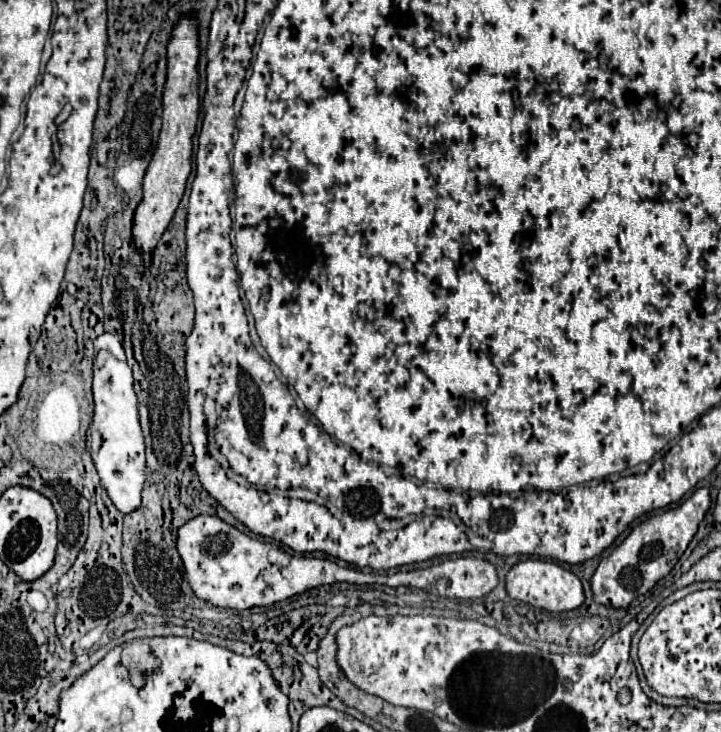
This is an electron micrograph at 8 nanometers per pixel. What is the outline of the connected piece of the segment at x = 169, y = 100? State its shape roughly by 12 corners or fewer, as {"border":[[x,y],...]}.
{"border":[[198,30],[168,44],[162,132],[132,242],[144,268],[190,176],[198,120]]}

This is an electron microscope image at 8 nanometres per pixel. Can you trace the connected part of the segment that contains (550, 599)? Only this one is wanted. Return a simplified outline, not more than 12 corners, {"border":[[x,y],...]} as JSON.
{"border":[[522,560],[506,592],[548,612],[584,602],[582,584],[556,562]]}

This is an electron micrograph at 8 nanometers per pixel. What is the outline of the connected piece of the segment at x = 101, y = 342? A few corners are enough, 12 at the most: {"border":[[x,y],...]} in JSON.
{"border":[[94,342],[90,454],[126,516],[146,482],[138,400],[122,344]]}

